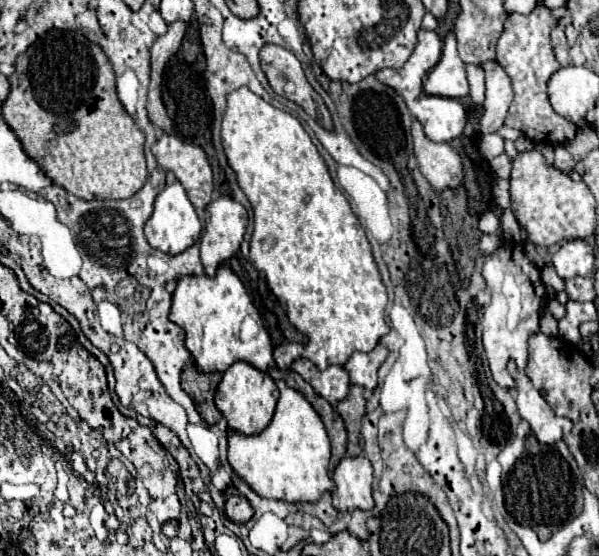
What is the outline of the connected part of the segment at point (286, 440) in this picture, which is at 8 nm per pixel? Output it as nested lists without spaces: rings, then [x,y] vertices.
[[[277,381],[277,385],[281,385],[281,395],[275,415],[261,433],[243,435],[229,431],[229,465],[261,497],[285,501],[317,501],[325,491],[333,491],[333,481],[329,477],[329,437],[325,425],[319,413],[299,391],[291,389],[285,381]]]

